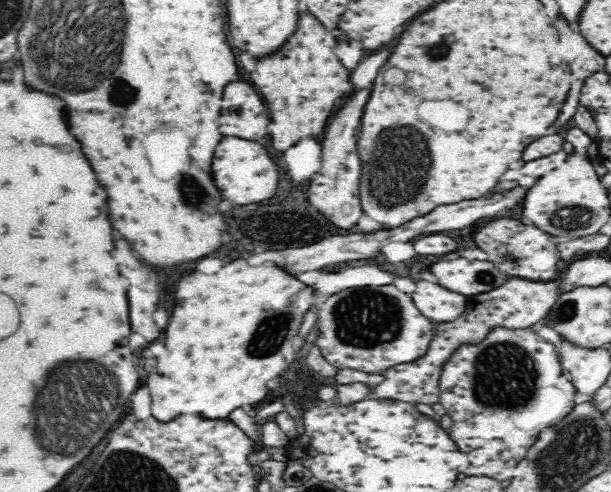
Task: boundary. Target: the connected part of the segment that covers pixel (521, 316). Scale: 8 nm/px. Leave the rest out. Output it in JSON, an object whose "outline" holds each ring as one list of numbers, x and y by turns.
{"outline":[[563,273,552,281,532,281,521,277,511,277,503,286,483,292,479,296,467,296,467,308,457,320,435,324,433,340,431,340,425,356,421,356,413,362,396,364,384,371,385,381,370,388,369,396,413,404,417,402,424,402,430,406,435,404,438,402,440,391,438,380,441,376,443,363,460,344,479,342,483,337,486,337,487,331,493,325,525,328,542,321,564,293,563,287,561,287,563,278,565,278]]}

